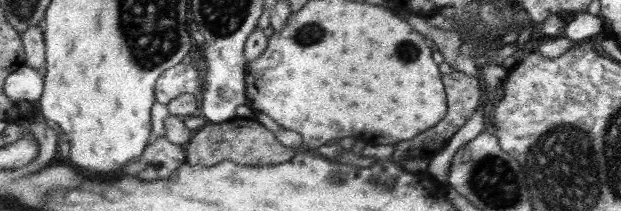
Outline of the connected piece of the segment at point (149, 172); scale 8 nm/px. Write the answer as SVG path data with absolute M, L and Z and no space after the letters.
M152 137L142 156L128 163L134 167L124 167L122 171L144 181L154 181L166 179L170 173L186 163L185 151L180 146L173 145L165 137L162 139Z

